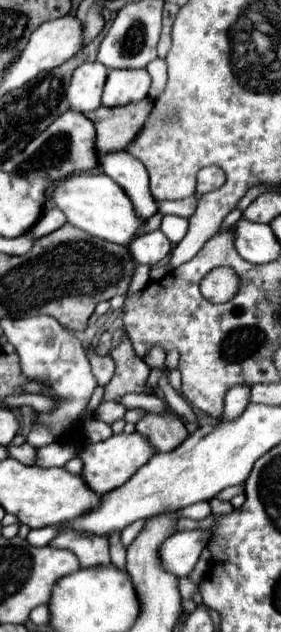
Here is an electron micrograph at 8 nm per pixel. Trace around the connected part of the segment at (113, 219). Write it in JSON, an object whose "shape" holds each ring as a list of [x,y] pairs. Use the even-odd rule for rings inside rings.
{"shape":[[[70,174],[54,184],[50,200],[64,212],[68,224],[114,244],[130,244],[132,236],[144,224],[144,220],[136,218],[124,190],[106,174]]]}

